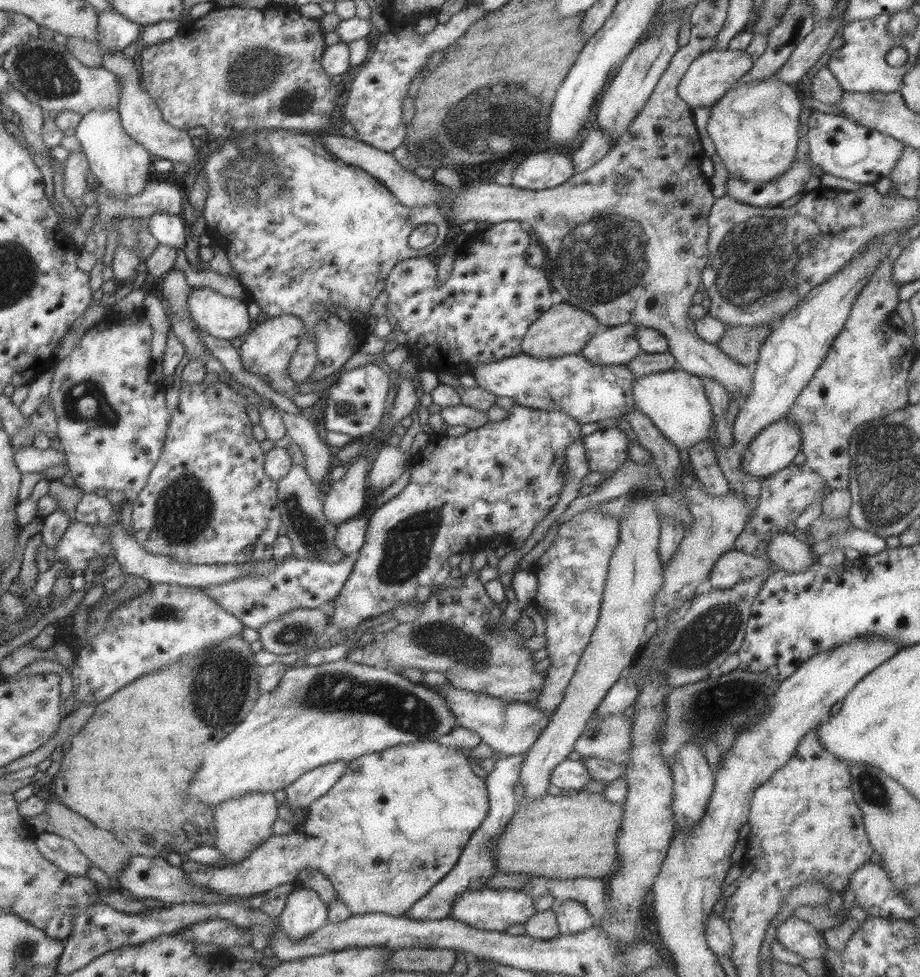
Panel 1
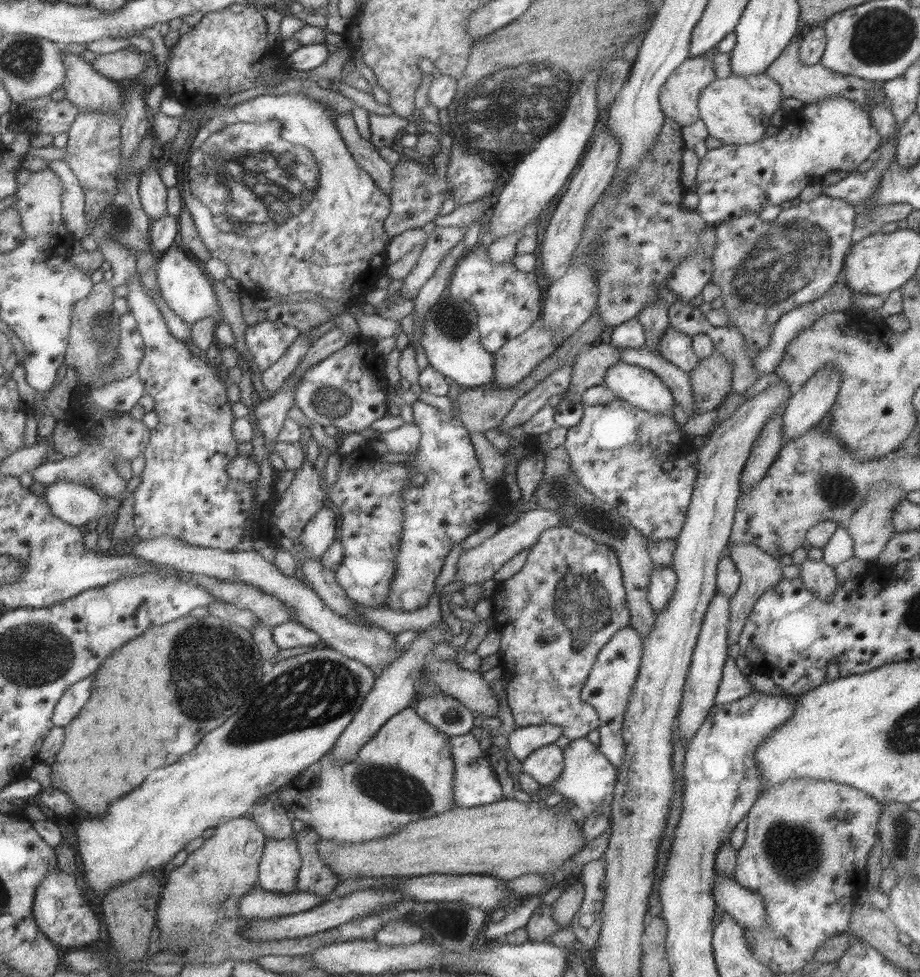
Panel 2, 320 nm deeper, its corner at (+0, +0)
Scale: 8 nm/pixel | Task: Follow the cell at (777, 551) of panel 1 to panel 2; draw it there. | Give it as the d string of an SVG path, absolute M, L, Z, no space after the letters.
M804 559L800 566L800 579L805 588L819 600L830 600L836 589L838 577L834 567L822 560Z

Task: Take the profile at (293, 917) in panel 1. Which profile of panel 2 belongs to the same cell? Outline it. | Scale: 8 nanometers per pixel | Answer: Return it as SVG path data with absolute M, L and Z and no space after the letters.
M295 834L281 840L266 838L258 864L257 886L277 894L299 892L294 886L301 862Z

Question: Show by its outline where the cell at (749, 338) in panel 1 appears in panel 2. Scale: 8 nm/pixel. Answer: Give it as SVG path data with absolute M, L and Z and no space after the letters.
M713 350L688 373L695 415L715 410L731 392L731 372L731 363L727 363L719 351Z

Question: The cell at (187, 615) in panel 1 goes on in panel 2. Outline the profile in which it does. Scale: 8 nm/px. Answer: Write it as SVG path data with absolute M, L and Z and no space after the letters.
M89 675L75 682L63 692L62 696L55 703L52 712L53 726L64 727L71 722L71 718L77 716L77 712L83 706L83 702L87 700L87 690L91 686L91 680L92 675Z

